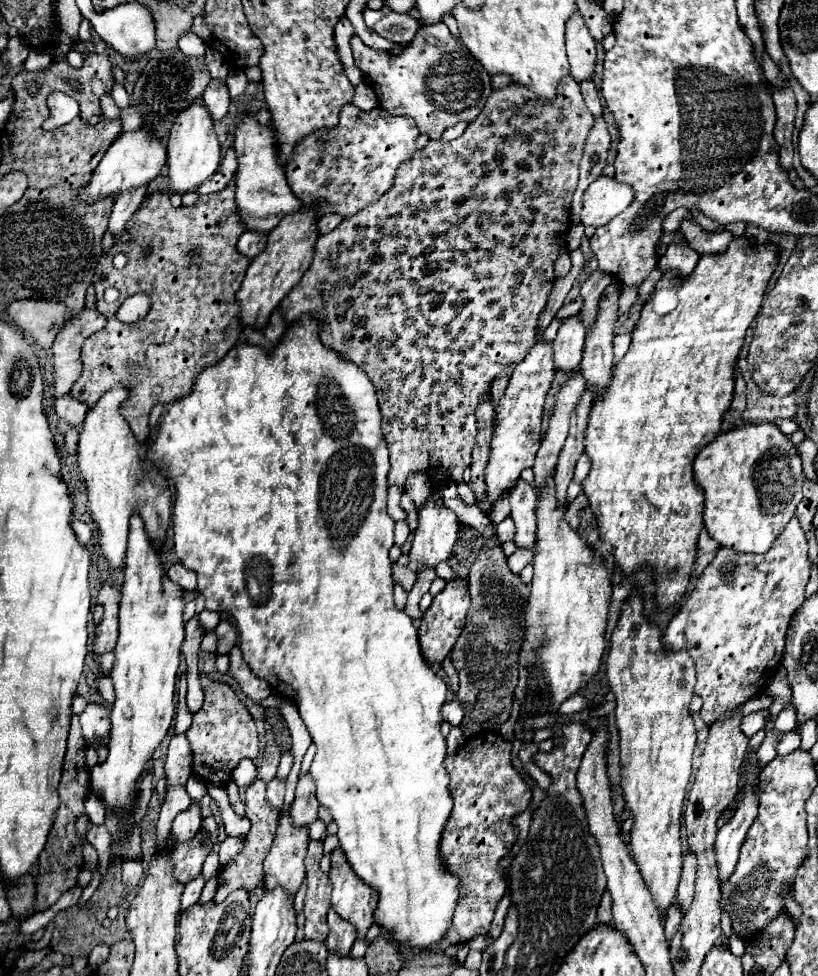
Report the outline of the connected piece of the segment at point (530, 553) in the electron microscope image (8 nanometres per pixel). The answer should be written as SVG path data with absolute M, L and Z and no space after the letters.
M534 547L530 549L516 549L510 557L508 557L508 565L514 573L520 573L528 563L532 563L534 557Z

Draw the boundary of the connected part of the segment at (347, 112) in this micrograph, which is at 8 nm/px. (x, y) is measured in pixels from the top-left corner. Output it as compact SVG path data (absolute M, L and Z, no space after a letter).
M348 103L340 111L338 127L320 135L328 135L328 145L322 151L314 151L314 135L310 135L302 139L298 153L286 163L288 185L316 217L328 213L352 217L390 191L398 167L412 159L420 133L412 117L396 117L382 107L362 111Z

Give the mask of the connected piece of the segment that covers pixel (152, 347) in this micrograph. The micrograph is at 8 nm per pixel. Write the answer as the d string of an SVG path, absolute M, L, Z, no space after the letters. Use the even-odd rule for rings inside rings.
M232 181L224 191L210 193L200 197L200 201L194 207L180 207L174 209L170 203L168 191L154 191L144 199L138 213L134 213L132 221L128 223L132 239L126 243L116 241L114 247L102 255L96 277L94 277L94 289L96 289L96 309L106 317L104 329L96 331L84 341L82 347L82 361L84 371L80 379L74 383L70 395L82 403L86 403L90 409L98 403L98 399L110 391L114 385L122 385L128 389L128 399L120 405L120 415L130 425L134 437L144 443L148 439L148 413L156 403L170 403L176 401L188 393L192 393L196 375L216 365L240 339L242 327L238 321L238 305L236 305L236 291L240 289L240 283L244 279L244 273L250 265L250 259L240 255L236 251L236 241L246 231L240 221L236 221L236 203L232 201ZM144 247L152 247L150 257L142 255ZM198 249L198 257L194 263L186 263L186 253ZM116 253L124 253L128 257L128 265L120 271L114 269L112 257ZM100 273L106 275L106 279L100 279ZM106 287L116 287L120 291L120 297L114 303L106 303L102 299ZM136 293L146 293L150 297L150 311L144 319L136 323L122 323L116 319L116 309L120 303Z

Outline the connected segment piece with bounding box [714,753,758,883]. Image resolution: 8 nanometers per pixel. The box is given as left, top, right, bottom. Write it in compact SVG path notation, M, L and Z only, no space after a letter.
M752 753L748 765L744 767L744 799L734 811L734 817L718 831L714 853L718 863L718 881L726 883L738 863L738 851L750 829L752 821L758 815L758 801L752 795L752 787L756 783L756 755Z

